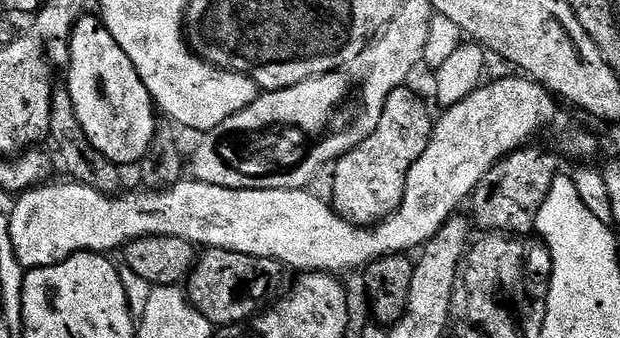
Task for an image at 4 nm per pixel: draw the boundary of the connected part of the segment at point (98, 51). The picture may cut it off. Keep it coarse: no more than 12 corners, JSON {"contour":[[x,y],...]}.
{"contour":[[102,17],[73,28],[65,88],[91,146],[134,167],[157,106]]}

